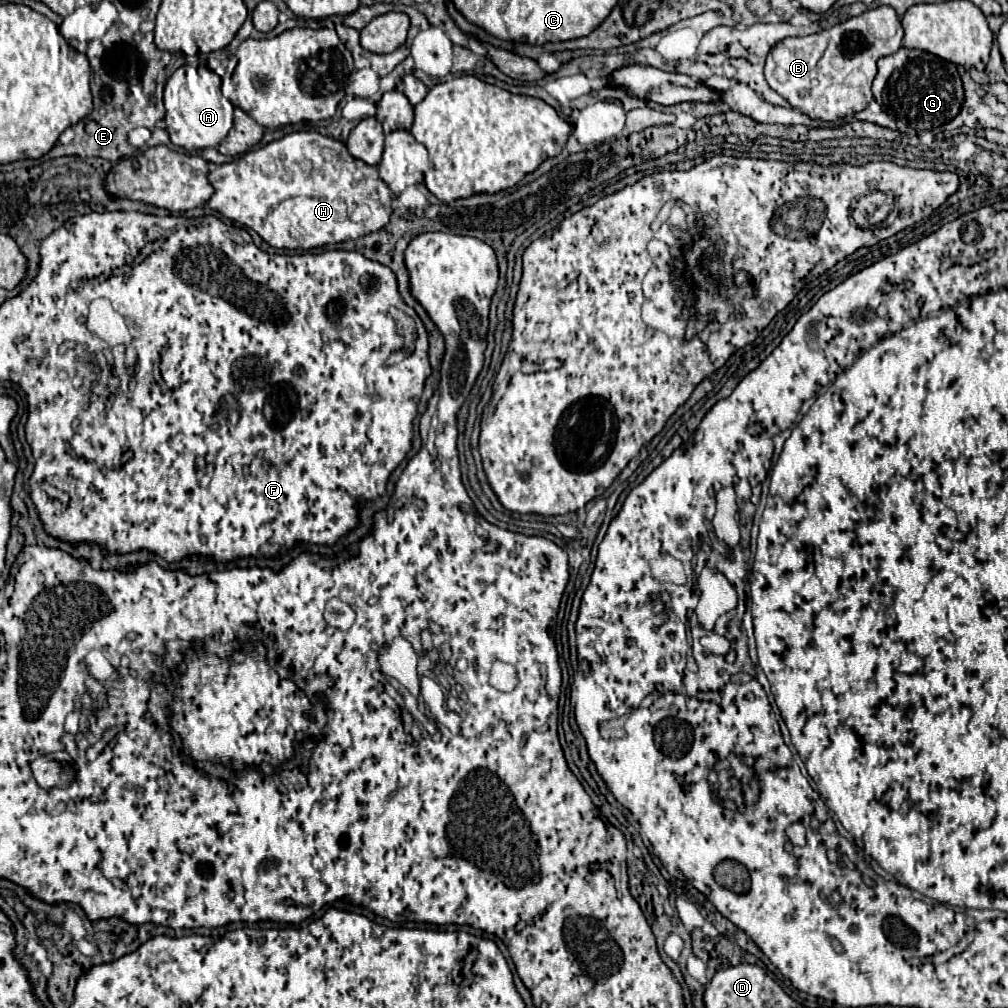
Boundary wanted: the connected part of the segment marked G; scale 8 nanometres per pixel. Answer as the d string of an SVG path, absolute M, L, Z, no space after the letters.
M905 49L881 57L877 61L877 77L873 79L873 97L885 113L907 123L915 131L941 127L955 119L963 107L963 85L957 65L943 61L931 53Z

